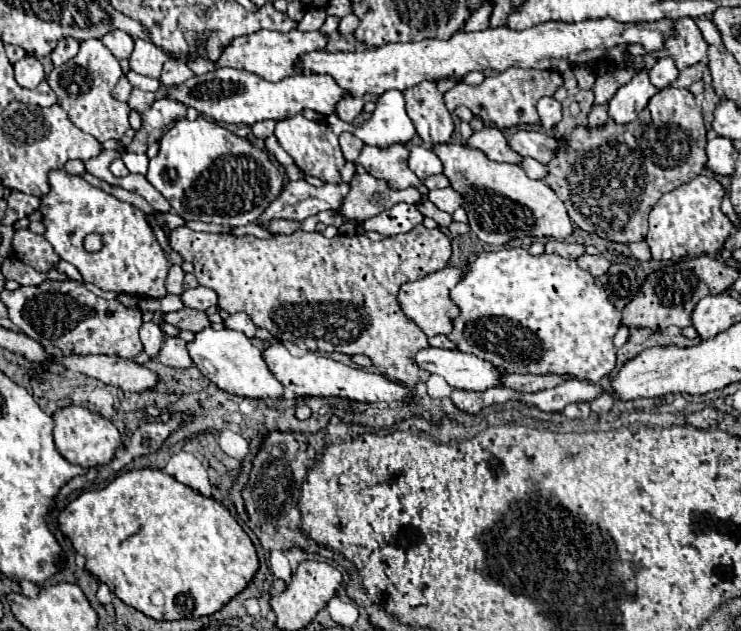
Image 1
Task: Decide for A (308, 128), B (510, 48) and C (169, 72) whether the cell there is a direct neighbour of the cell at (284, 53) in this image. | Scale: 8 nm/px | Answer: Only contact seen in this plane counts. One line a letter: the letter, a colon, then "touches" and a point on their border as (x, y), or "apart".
A: apart
B: touches (304, 54)
C: touches (190, 68)

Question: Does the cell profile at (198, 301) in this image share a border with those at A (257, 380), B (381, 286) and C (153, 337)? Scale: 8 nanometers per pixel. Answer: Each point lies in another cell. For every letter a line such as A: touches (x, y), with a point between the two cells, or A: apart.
A: apart
B: touches (212, 289)
C: apart

